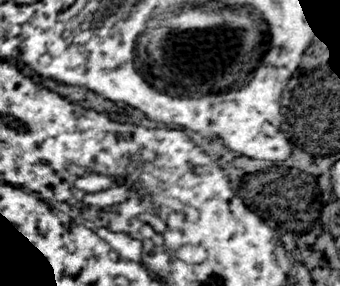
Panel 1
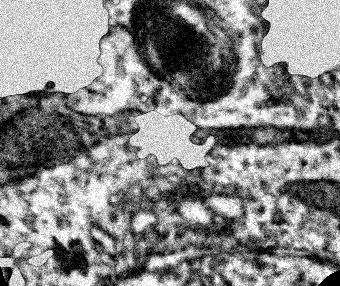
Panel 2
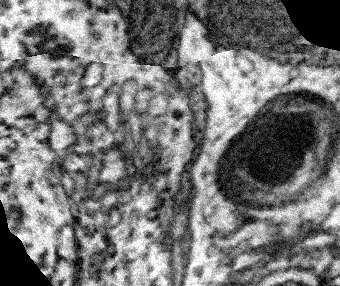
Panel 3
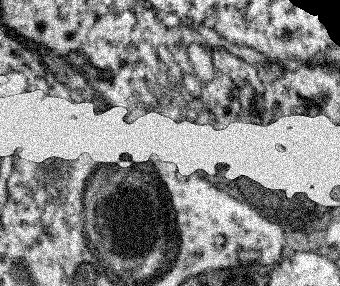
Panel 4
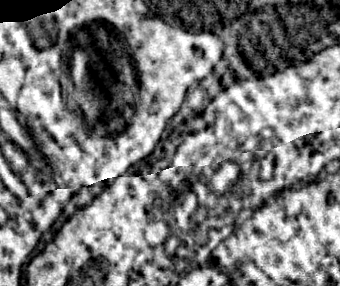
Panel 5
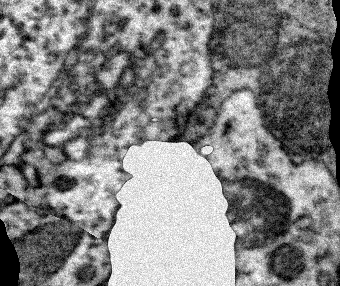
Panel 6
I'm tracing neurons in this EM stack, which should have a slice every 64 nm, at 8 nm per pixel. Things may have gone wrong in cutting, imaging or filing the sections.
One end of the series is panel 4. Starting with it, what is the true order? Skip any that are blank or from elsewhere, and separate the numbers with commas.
4, 3, 1, 2, 5, 6

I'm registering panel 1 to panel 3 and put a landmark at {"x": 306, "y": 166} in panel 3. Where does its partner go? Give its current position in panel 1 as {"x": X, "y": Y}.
{"x": 191, "y": 23}

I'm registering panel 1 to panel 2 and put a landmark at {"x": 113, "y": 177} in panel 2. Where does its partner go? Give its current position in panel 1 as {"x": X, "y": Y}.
{"x": 203, "y": 201}

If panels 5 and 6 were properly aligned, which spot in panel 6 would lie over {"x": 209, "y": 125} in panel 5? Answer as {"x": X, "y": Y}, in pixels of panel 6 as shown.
{"x": 167, "y": 111}

